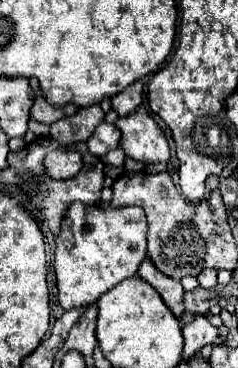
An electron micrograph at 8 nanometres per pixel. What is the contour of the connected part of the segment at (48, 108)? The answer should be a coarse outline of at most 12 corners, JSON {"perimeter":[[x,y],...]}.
{"perimeter":[[31,80],[35,102],[31,118],[43,124],[67,116],[65,108],[47,104],[41,96],[37,80]]}

